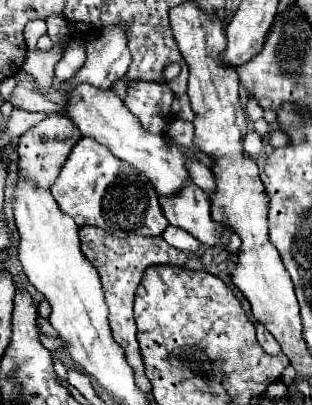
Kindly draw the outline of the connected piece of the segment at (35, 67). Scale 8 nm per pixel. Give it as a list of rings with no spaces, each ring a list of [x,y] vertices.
[[[53,47],[51,51],[29,51],[23,63],[23,71],[31,73],[41,89],[47,89],[51,87],[53,67],[61,59],[61,55],[63,55],[61,47]]]

